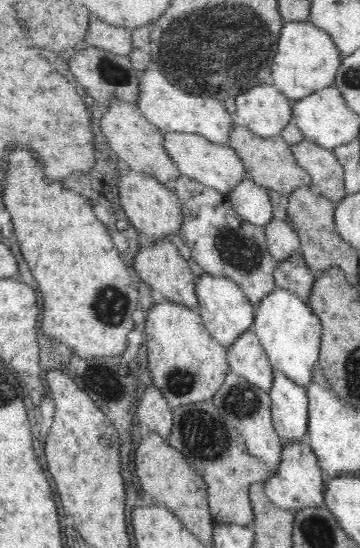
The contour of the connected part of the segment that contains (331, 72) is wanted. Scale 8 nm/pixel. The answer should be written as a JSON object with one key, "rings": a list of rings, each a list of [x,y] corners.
{"rings":[[[284,21],[280,29],[276,55],[272,59],[271,84],[289,100],[302,99],[320,89],[334,86],[342,53],[330,34],[312,21]]]}

